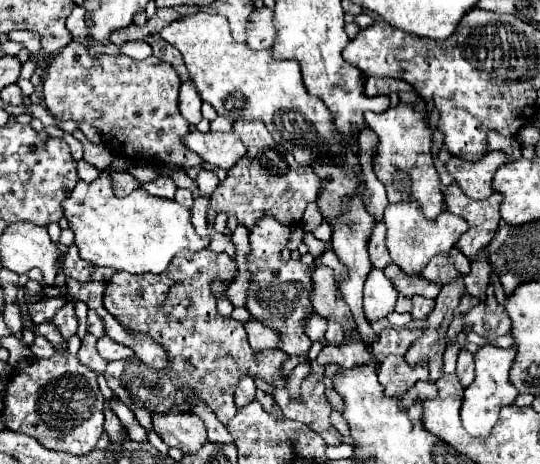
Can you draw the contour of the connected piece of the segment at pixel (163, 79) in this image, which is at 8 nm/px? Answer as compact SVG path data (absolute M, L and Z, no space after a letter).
M71 42L49 64L43 98L47 110L57 120L91 124L113 150L131 148L135 154L149 156L159 164L203 166L203 158L183 144L189 124L179 114L179 86L181 80L175 70L155 56L145 60L133 60L125 54L89 58L83 44Z

